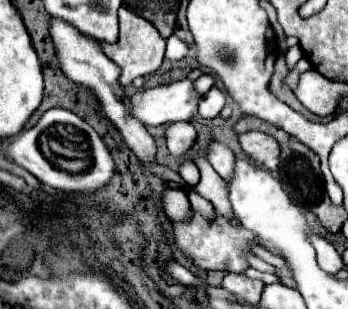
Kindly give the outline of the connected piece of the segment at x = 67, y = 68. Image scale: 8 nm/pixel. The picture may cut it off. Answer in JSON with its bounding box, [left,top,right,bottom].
[49,18,157,164]

